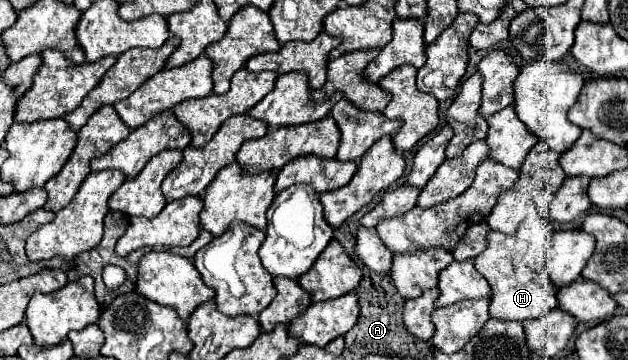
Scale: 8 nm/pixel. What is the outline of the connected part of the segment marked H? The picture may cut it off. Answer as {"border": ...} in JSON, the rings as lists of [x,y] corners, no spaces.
{"border":[[[541,215],[527,217],[515,237],[507,237],[497,231],[489,231],[487,235],[487,249],[475,257],[475,269],[489,281],[491,287],[491,305],[489,313],[493,319],[503,319],[503,321],[519,321],[523,323],[525,319],[539,319],[553,307],[557,307],[555,293],[557,289],[551,285],[551,279],[537,269],[535,257],[541,257],[541,253],[547,247],[551,229],[549,221],[545,221]]]}

